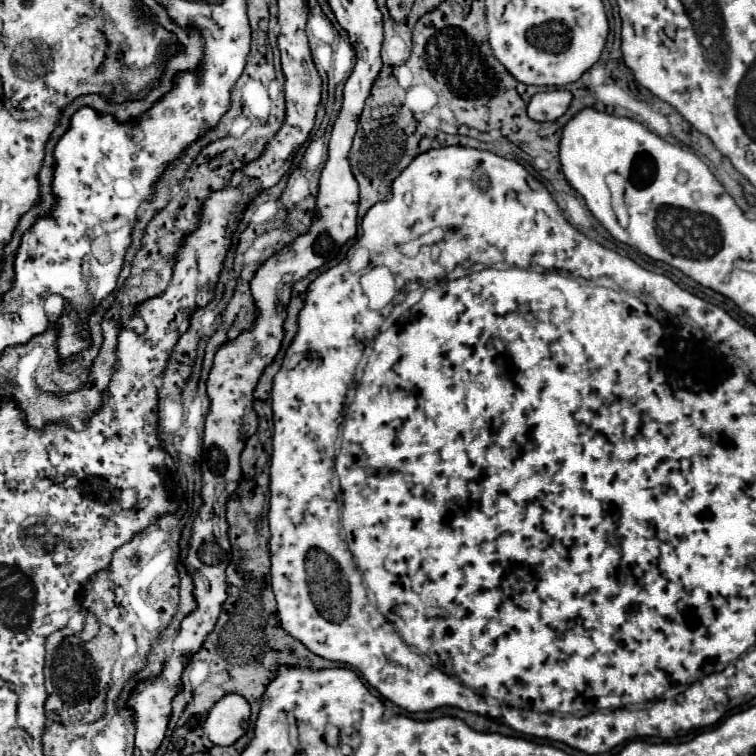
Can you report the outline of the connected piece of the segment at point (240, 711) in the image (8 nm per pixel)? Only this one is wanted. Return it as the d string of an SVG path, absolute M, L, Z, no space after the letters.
M226 695L222 697L204 721L206 737L220 745L230 747L240 737L246 735L250 725L250 705L242 695Z

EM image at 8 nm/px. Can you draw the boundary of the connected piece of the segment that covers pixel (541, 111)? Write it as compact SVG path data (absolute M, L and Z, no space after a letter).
M550 89L536 93L528 105L528 117L534 121L556 121L572 103L572 93L566 89Z

